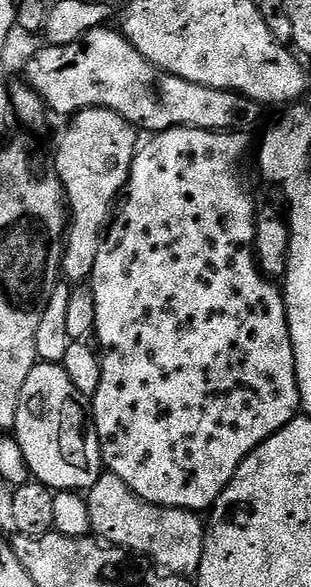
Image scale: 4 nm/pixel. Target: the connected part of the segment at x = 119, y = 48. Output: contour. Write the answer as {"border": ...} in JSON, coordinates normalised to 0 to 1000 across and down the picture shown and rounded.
{"border":[[[318,44],[283,53],[251,72],[209,80],[135,78],[129,89],[77,114],[74,140],[141,167],[158,191],[170,198],[219,196],[241,199],[283,182],[338,182],[344,189],[379,193],[405,208],[453,225],[511,227],[563,216],[633,216],[653,223],[768,223],[794,225],[836,203],[839,177],[759,155],[701,155],[656,145],[614,141],[540,121],[511,121],[492,107],[469,104],[444,83],[431,83],[383,53]]]}

